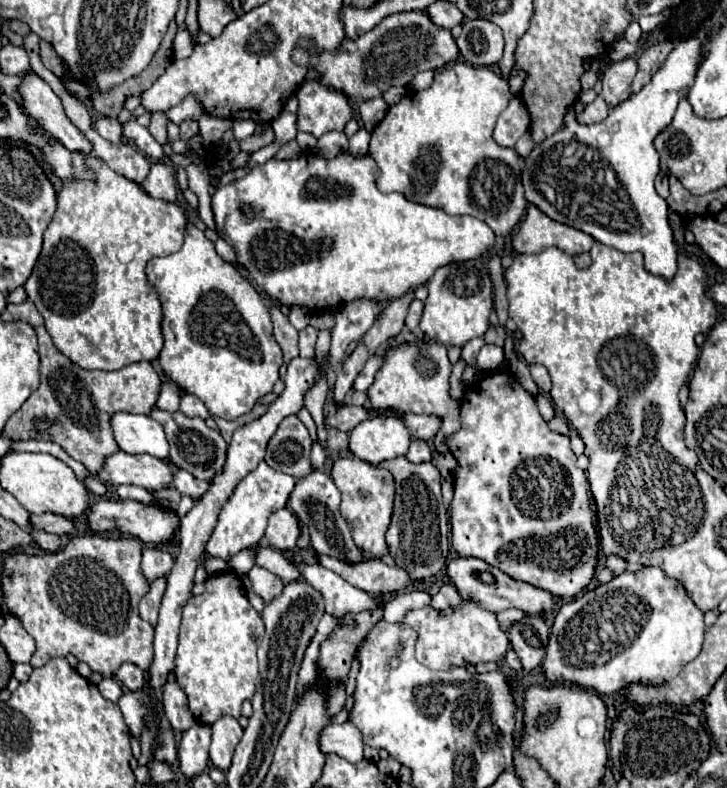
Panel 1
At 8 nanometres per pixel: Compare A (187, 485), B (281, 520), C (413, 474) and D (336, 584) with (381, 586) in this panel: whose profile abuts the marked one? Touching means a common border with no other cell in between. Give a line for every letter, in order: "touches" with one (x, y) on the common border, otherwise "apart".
A: apart
B: apart
C: touches (407, 573)
D: touches (345, 579)

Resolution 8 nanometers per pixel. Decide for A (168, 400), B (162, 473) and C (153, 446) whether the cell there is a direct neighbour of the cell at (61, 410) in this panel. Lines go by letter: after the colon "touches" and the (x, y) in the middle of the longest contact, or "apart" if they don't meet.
A: touches (158, 391)
B: touches (109, 455)
C: touches (111, 425)

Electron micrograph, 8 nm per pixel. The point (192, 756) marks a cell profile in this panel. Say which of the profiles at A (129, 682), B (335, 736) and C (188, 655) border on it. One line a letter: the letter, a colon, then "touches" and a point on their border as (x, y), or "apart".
A: apart
B: apart
C: touches (203, 723)

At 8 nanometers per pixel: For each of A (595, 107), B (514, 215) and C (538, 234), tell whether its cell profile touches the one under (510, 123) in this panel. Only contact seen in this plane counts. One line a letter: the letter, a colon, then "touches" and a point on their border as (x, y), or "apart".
A: apart
B: touches (495, 125)
C: apart

